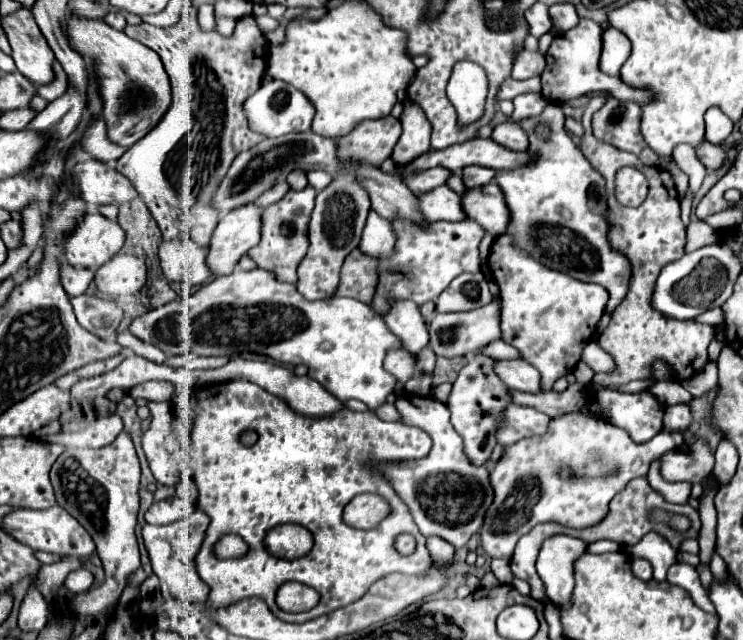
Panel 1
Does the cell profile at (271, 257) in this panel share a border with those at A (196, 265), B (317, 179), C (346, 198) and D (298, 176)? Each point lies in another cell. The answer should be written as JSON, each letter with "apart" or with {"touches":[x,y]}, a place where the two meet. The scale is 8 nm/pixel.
{"A":"apart","B":{"touches":[312,187]},"C":{"touches":[308,239]},"D":{"touches":[299,189]}}

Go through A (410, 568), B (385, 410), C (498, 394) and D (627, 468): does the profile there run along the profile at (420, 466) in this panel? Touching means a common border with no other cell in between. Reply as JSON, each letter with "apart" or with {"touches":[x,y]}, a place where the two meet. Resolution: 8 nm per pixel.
{"A":{"touches":[403,503]},"B":{"touches":[397,411]},"C":{"touches":[460,439]},"D":{"touches":[492,499]}}

